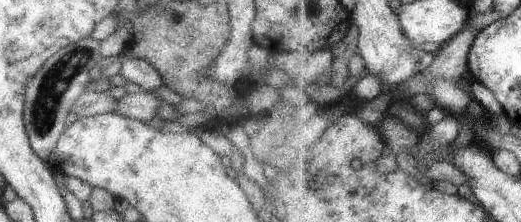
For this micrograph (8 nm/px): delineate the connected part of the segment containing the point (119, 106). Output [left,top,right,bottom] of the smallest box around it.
[112,91,161,121]

